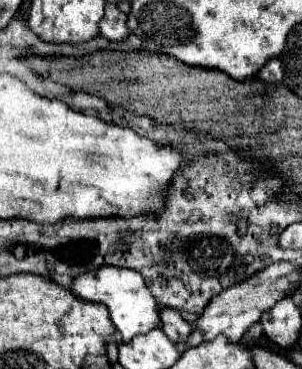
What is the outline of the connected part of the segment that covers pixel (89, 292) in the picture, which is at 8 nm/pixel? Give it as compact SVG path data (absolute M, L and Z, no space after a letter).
M102 266L98 270L80 274L70 284L70 290L88 302L102 302L110 310L110 320L122 334L124 342L130 342L138 334L146 334L152 328L160 328L160 310L162 306L154 298L154 294L148 290L144 278L140 272L130 268L116 268L116 266Z

